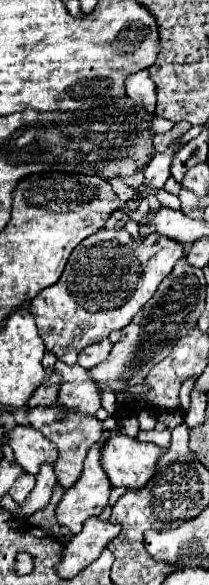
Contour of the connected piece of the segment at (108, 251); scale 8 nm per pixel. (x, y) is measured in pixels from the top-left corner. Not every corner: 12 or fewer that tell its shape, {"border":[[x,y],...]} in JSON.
{"border":[[158,234],[88,236],[30,302],[46,348],[128,326],[182,258]]}

